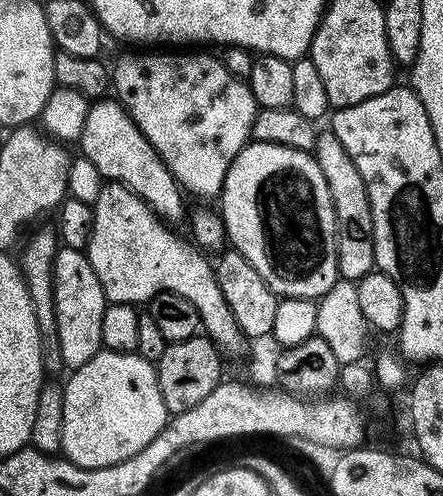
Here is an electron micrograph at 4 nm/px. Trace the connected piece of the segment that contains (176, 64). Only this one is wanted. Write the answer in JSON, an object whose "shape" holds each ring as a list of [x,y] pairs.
{"shape":[[[137,51],[125,53],[111,65],[111,89],[116,100],[129,113],[130,119],[171,171],[173,180],[186,194],[220,198],[231,163],[252,135],[259,106],[251,95],[248,80],[231,75],[220,56],[209,51]]]}

